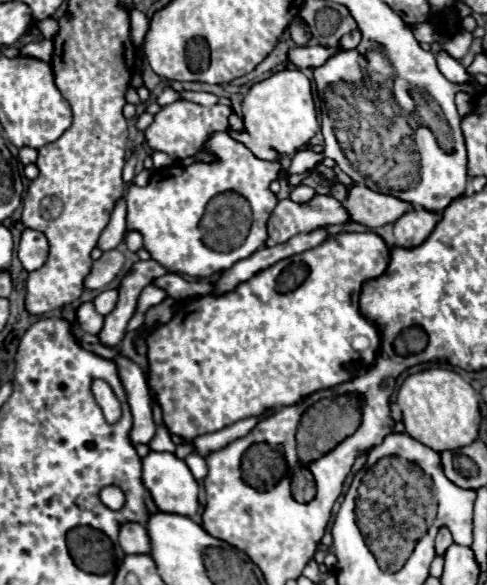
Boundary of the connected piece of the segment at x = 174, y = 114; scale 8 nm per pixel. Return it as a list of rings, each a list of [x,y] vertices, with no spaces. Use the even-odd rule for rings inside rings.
[[[174,102],[170,106],[164,106],[156,116],[150,128],[146,128],[146,142],[152,150],[166,152],[174,160],[182,160],[188,156],[194,156],[200,152],[214,132],[228,130],[228,116],[232,114],[230,106],[214,104],[210,108],[194,104],[194,102]]]

